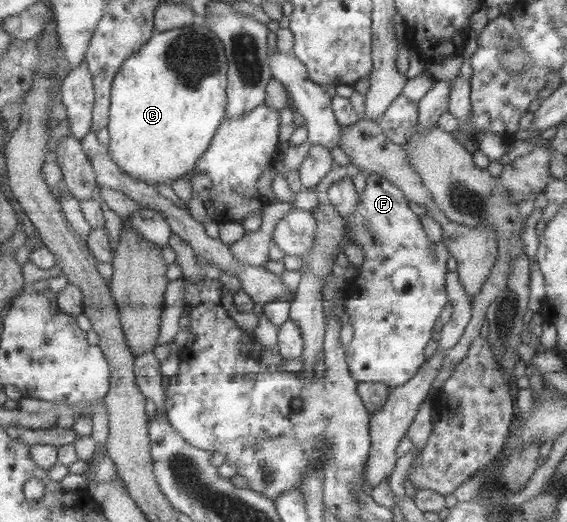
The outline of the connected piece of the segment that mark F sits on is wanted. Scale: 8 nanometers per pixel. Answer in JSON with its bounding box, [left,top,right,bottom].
[345,173,449,389]

